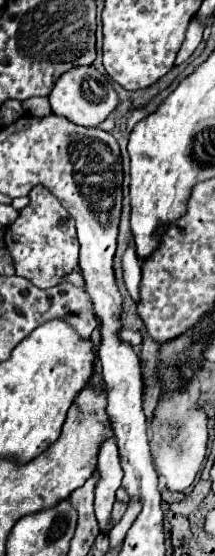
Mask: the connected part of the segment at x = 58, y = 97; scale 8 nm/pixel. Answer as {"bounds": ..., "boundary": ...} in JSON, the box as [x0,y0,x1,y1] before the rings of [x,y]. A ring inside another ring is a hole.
{"bounds":[49,67,117,127],"boundary":[[[77,67],[69,69],[69,73],[63,73],[57,81],[55,87],[49,95],[51,101],[51,111],[55,115],[63,115],[69,121],[85,127],[97,127],[103,119],[107,119],[113,109],[117,107],[117,93],[109,81],[109,77],[101,75],[95,67]]]}

